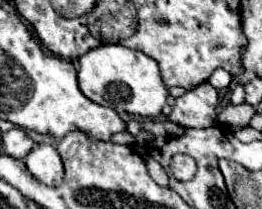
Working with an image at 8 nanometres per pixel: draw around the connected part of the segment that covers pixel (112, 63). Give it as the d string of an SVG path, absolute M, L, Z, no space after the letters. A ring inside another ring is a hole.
M119 43L115 45L99 45L97 49L91 49L89 53L81 55L77 59L77 83L81 93L105 107L111 107L115 111L125 111L131 115L139 115L145 119L161 115L161 109L167 105L167 87L161 81L159 65L149 55L127 49Z

